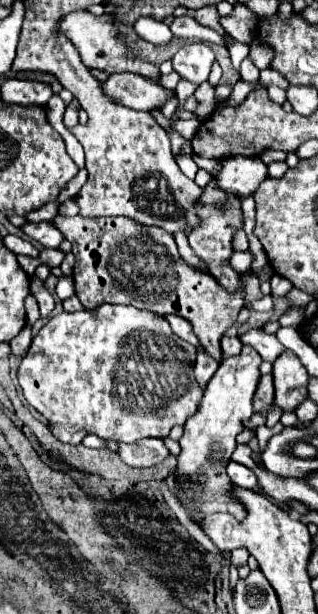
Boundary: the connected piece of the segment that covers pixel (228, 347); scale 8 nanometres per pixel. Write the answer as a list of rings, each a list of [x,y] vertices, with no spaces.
[[[224,336],[224,338],[222,338],[222,352],[224,352],[224,358],[230,358],[230,356],[238,354],[240,350],[242,350],[242,342],[240,342],[236,336],[232,336],[232,338]]]

